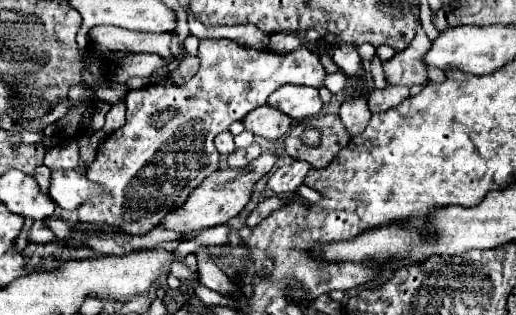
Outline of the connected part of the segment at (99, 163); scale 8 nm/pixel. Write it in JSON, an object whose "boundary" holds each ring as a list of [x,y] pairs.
{"boundary":[[[202,40],[200,42],[200,70],[188,80],[184,86],[176,86],[170,80],[160,84],[152,84],[140,90],[130,90],[126,96],[126,124],[106,136],[100,144],[96,160],[88,168],[88,178],[92,182],[102,184],[112,192],[112,198],[92,198],[78,208],[80,222],[92,224],[94,228],[114,226],[120,232],[128,234],[146,234],[150,232],[158,220],[182,206],[190,192],[202,184],[212,172],[218,170],[218,150],[214,146],[214,136],[228,130],[232,122],[242,120],[254,108],[266,104],[266,98],[284,84],[306,84],[314,88],[322,88],[326,78],[326,70],[320,64],[320,58],[306,50],[294,50],[286,54],[278,54],[272,50],[256,50],[248,46],[240,46],[234,40]]]}

